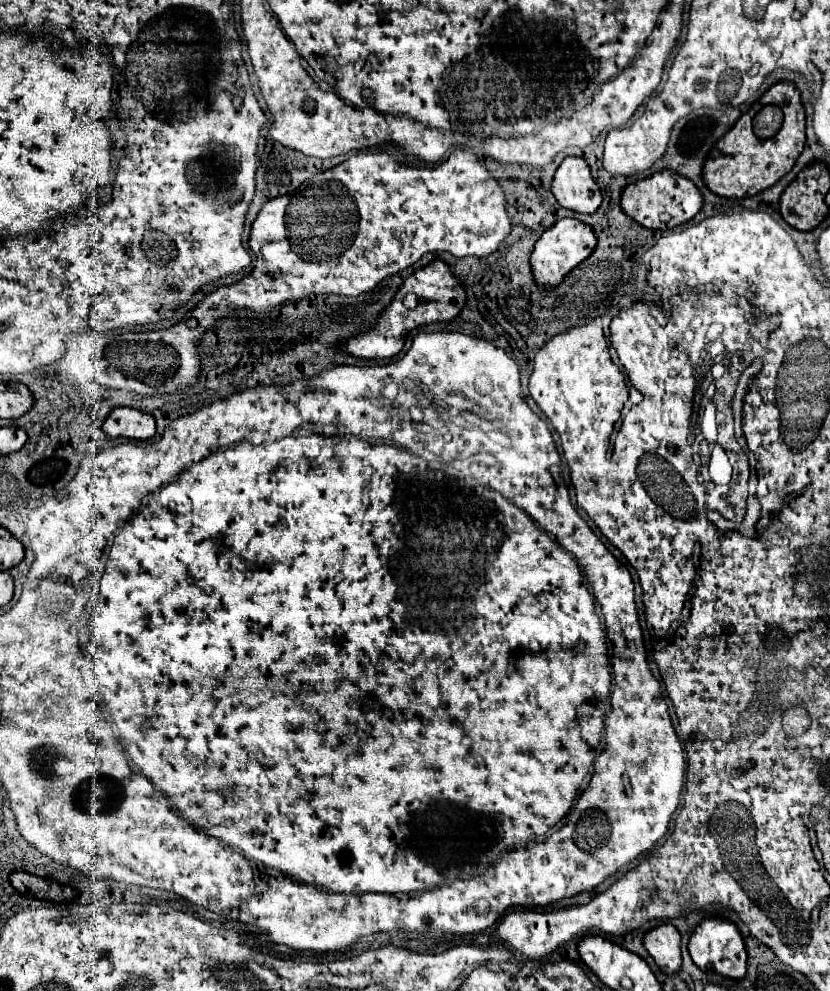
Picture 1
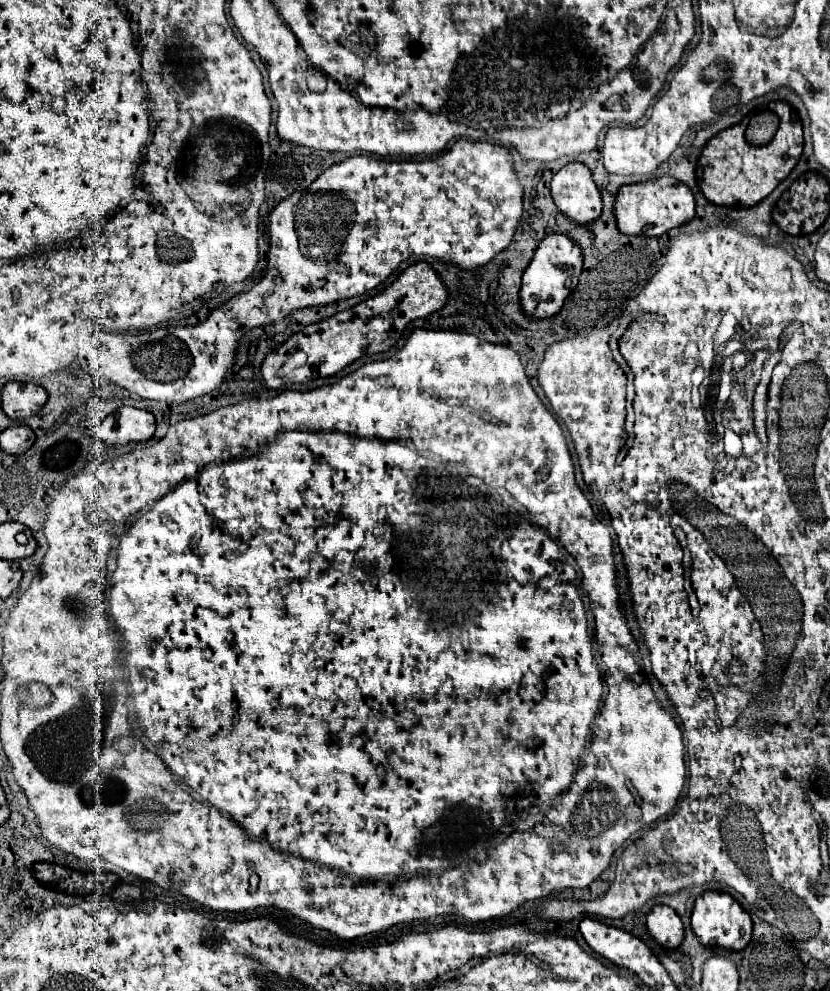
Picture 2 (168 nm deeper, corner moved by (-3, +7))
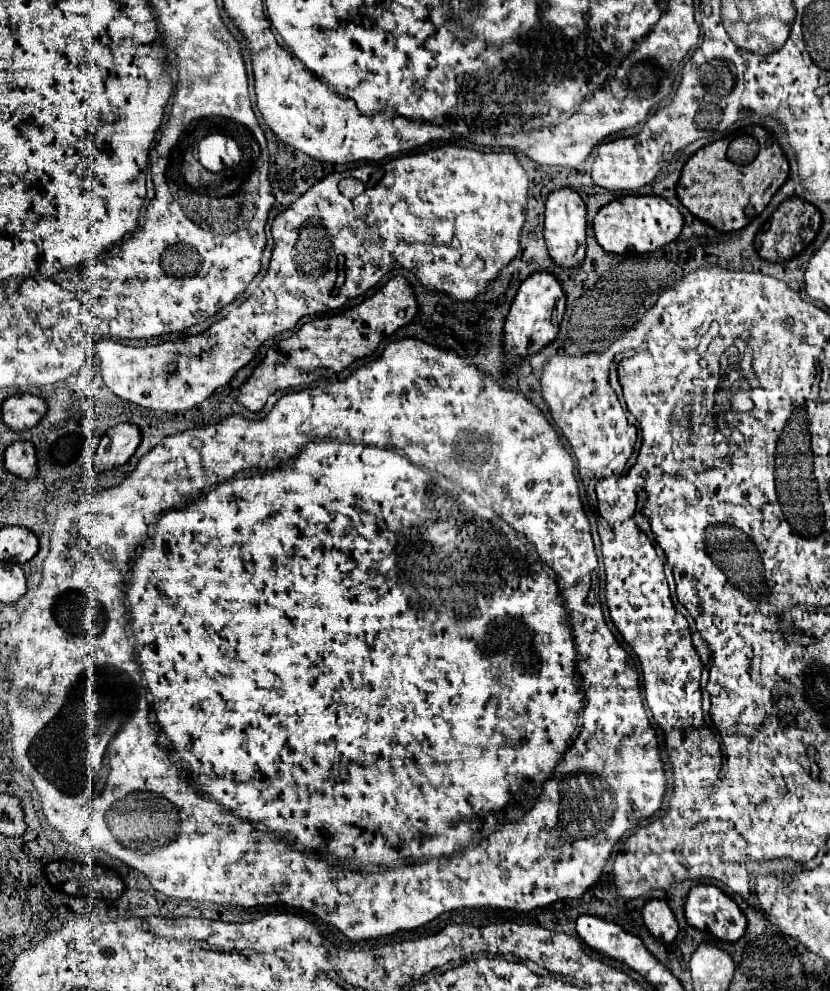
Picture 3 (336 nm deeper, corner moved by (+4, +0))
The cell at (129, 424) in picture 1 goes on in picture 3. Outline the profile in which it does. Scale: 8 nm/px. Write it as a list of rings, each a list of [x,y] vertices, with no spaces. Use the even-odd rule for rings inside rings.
[[[120,423],[108,429],[98,445],[94,455],[94,469],[96,471],[110,471],[118,465],[124,465],[140,445],[140,429],[130,423]]]

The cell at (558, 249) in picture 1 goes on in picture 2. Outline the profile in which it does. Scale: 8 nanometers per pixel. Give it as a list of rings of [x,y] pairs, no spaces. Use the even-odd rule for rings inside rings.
[[[547,234],[535,250],[533,260],[529,262],[525,274],[523,274],[523,288],[521,288],[521,306],[527,310],[529,316],[535,318],[547,318],[561,310],[565,298],[575,286],[569,286],[571,282],[577,282],[583,268],[583,252],[575,244],[575,240],[569,234]]]

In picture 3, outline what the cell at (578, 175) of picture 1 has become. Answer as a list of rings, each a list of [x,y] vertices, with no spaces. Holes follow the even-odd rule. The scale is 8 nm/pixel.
[[[560,189],[550,193],[546,201],[546,225],[544,225],[544,239],[550,251],[550,257],[556,265],[564,269],[578,267],[586,257],[586,205],[582,203],[580,195],[570,189]]]

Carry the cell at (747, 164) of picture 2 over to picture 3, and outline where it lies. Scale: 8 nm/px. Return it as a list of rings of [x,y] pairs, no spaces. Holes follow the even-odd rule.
[[[756,127],[756,141],[758,155],[750,165],[734,165],[726,159],[726,147],[730,143],[728,137],[698,149],[686,161],[676,185],[676,195],[694,217],[718,231],[730,233],[746,227],[746,223],[750,223],[756,215],[764,211],[772,195],[788,177],[788,161],[776,139],[764,127]],[[748,209],[752,209],[754,213],[744,213]]]

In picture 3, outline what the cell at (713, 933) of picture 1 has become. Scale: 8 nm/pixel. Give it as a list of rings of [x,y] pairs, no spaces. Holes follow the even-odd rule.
[[[696,885],[686,897],[686,919],[700,931],[710,931],[716,939],[738,941],[746,929],[746,917],[724,891],[714,885]]]

